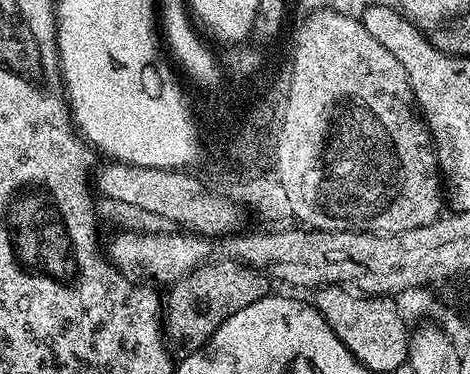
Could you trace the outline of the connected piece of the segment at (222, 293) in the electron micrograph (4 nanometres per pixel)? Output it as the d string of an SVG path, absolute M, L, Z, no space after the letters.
M216 258L204 265L203 268L196 268L185 280L171 285L172 297L166 300L166 315L164 318L164 330L171 347L180 354L191 354L204 347L212 335L230 318L230 314L238 314L238 310L246 310L250 302L258 302L263 296L269 295L270 281L262 272L256 272L253 268L247 268L245 264L239 264L236 260L227 258Z

